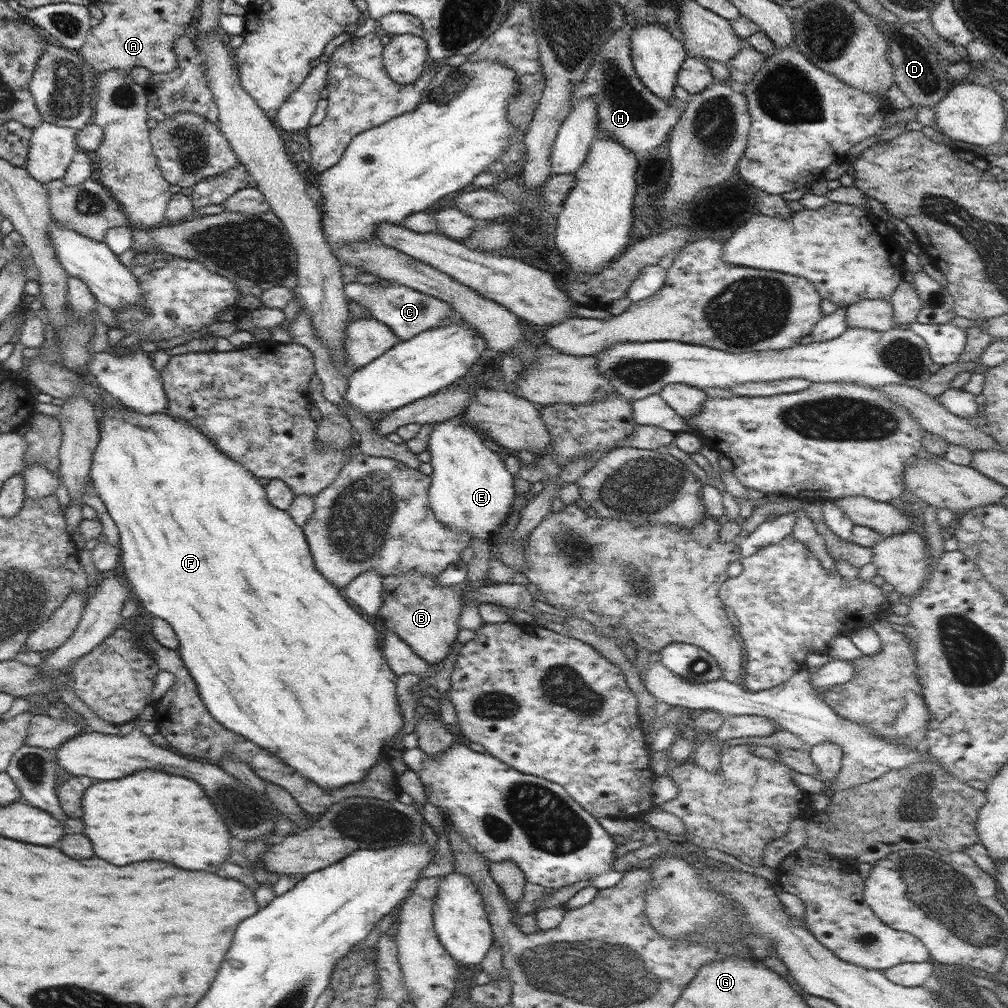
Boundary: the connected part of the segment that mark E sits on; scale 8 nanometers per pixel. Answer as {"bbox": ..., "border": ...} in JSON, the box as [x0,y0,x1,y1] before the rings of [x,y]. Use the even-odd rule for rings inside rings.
{"bbox":[428,418,516,541],"border":[[[458,418],[434,423],[428,449],[431,454],[431,484],[428,502],[434,515],[448,527],[468,531],[471,536],[491,541],[500,521],[512,511],[516,497],[514,477],[497,452],[486,447],[480,431]]]}

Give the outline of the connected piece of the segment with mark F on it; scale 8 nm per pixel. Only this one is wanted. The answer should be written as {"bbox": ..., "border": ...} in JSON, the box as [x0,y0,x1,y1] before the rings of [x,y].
{"bbox":[89,405,404,789],"border":[[[124,405],[122,409],[101,408],[99,412],[100,442],[94,449],[89,478],[114,520],[120,536],[120,560],[127,586],[138,600],[141,613],[163,619],[172,626],[179,639],[179,654],[196,681],[200,698],[210,715],[228,730],[248,737],[248,740],[272,752],[300,775],[324,789],[336,789],[358,782],[364,772],[372,768],[378,756],[385,755],[394,744],[393,738],[404,725],[398,710],[397,674],[384,658],[378,644],[378,631],[364,620],[348,602],[342,591],[336,589],[314,566],[309,544],[303,532],[288,511],[276,508],[268,500],[266,489],[242,463],[232,460],[218,450],[216,443],[198,430],[192,421],[172,417],[168,411],[144,415]]]}

